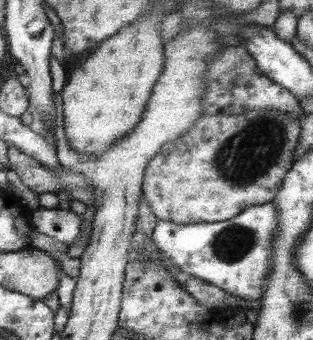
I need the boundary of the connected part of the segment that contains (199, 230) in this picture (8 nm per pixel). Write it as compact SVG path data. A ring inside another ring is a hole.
M269 201L261 206L245 208L240 215L232 216L221 222L201 222L191 224L173 224L167 220L159 220L152 238L158 249L168 258L168 261L183 274L198 278L224 290L231 296L247 301L260 300L266 276L272 268L272 246L278 234L278 215L275 204Z

